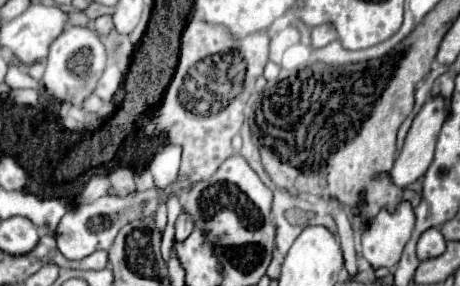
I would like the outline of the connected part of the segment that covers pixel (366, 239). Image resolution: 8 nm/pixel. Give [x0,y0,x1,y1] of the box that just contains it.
[362,201,414,267]

